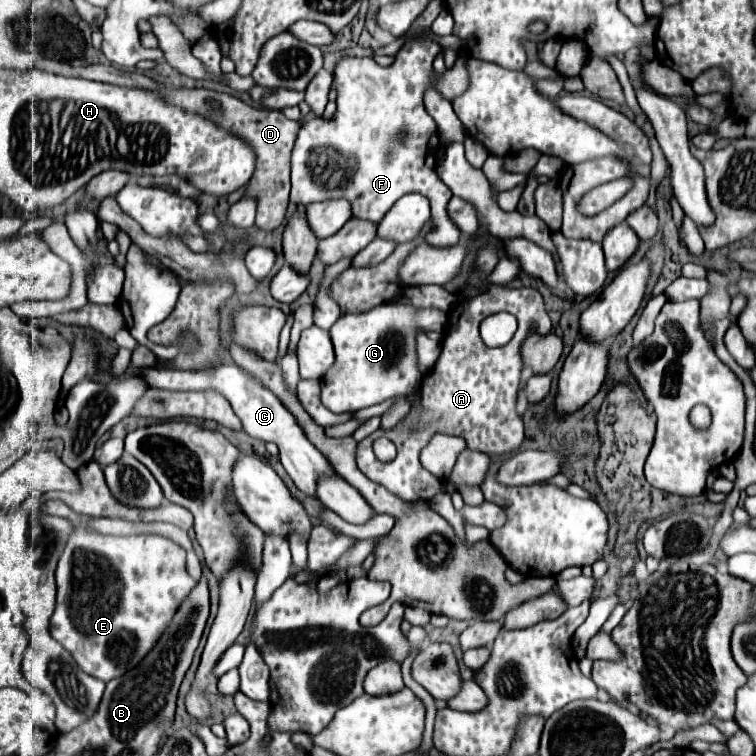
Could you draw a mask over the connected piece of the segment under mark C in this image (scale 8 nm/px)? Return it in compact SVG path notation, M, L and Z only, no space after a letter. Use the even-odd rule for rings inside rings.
M237 365L217 367L211 372L189 372L151 367L145 373L145 381L149 387L169 389L169 391L195 391L195 389L209 391L209 389L213 389L213 391L221 393L231 403L235 415L241 419L245 433L249 433L251 437L261 439L261 441L277 443L281 463L283 463L285 471L289 473L289 477L293 479L295 487L313 499L317 499L317 479L321 479L321 475L335 475L333 467L329 467L329 461L321 455L321 451L317 451L317 447L313 447L313 443L309 443L309 439L305 437L301 427L295 423L293 415L287 411L287 407L267 387L263 387L255 377L247 375Z

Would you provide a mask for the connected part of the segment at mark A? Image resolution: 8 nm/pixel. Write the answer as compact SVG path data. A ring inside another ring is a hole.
M495 287L487 295L479 295L469 299L463 305L457 321L449 321L441 355L435 367L421 381L419 407L411 407L407 417L399 421L393 429L379 429L359 441L357 445L357 465L359 469L375 483L387 487L391 493L407 499L407 501L429 501L437 491L441 491L443 479L433 477L423 469L419 461L421 449L429 443L435 433L447 433L463 437L467 449L481 451L489 457L511 455L519 449L523 441L523 421L515 411L517 389L521 377L521 353L519 347L529 333L529 325L537 323L537 331L541 335L551 333L551 319L543 307L543 297L537 289L509 289ZM499 311L507 311L517 317L519 329L513 335L513 341L499 349L491 349L481 341L479 323ZM377 437L387 437L397 447L397 457L389 463L377 461L373 455L373 441Z

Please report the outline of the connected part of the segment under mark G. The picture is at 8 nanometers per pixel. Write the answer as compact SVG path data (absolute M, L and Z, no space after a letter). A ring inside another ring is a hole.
M381 303L381 307L373 307L373 311L341 315L329 329L335 347L335 363L321 379L321 403L333 413L343 413L369 407L365 397L393 399L409 395L421 381L415 353L417 331L443 331L445 321L445 311L417 311L409 305L395 303Z

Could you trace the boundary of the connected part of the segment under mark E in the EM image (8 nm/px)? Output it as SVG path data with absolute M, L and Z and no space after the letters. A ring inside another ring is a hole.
M79 527L69 537L69 553L63 553L57 565L57 607L51 619L51 635L91 677L111 681L133 669L161 637L161 631L173 619L173 611L189 597L197 581L187 575L185 549L167 537L137 535L137 537L105 537Z

